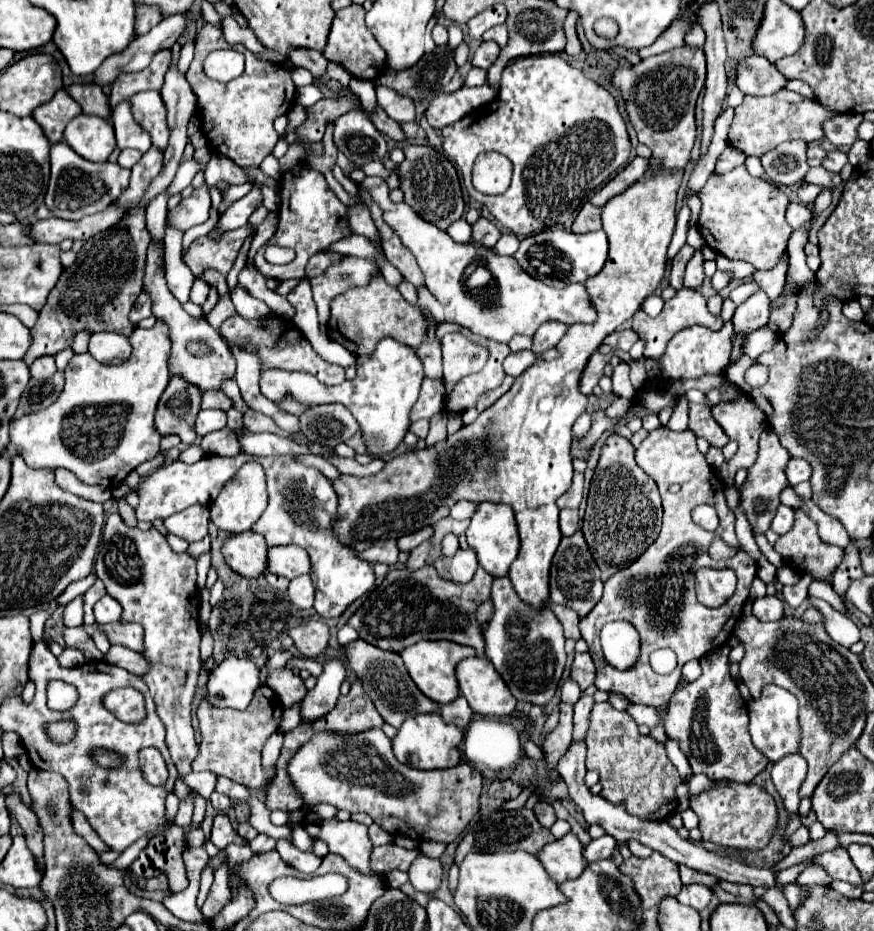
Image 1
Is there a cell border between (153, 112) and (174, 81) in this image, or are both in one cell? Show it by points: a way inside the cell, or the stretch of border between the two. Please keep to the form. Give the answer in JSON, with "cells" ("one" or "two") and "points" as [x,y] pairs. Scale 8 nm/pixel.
{"cells":"two","points":[[159,91],[161,98],[164,102],[164,107],[166,108],[166,121],[168,131],[170,131],[170,137],[168,137],[168,144],[164,151]]}

